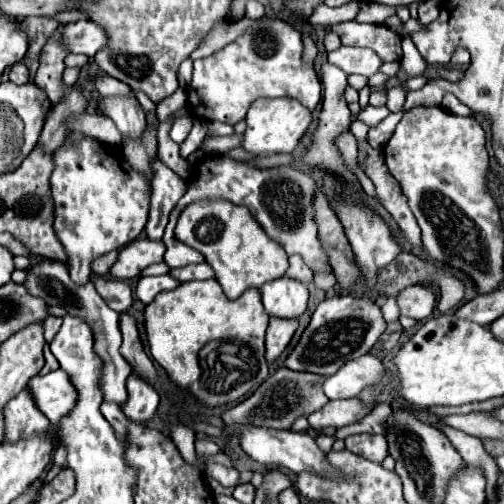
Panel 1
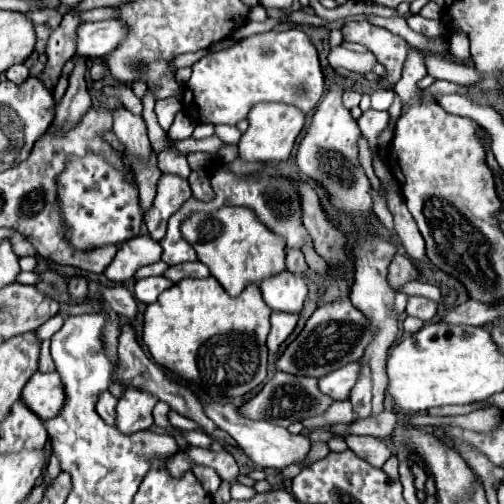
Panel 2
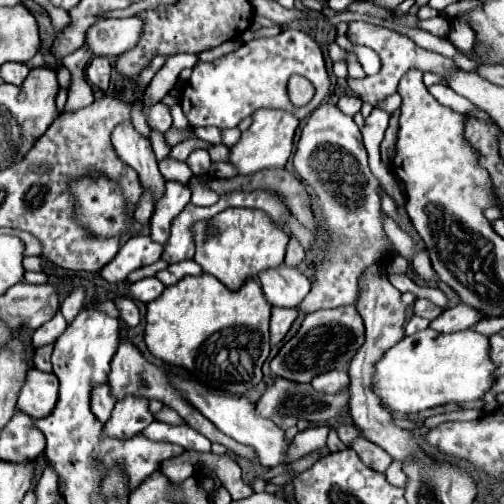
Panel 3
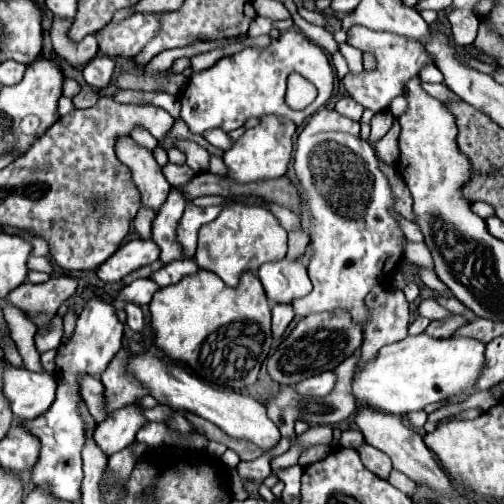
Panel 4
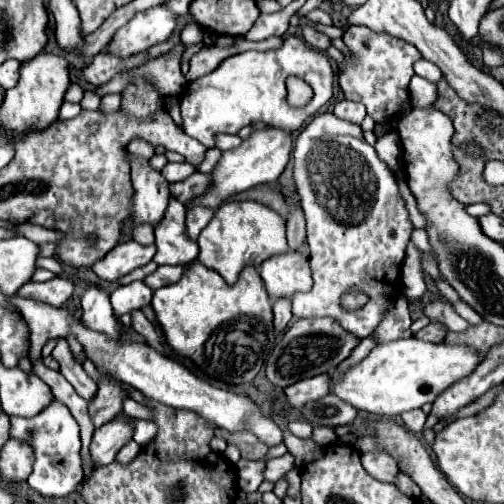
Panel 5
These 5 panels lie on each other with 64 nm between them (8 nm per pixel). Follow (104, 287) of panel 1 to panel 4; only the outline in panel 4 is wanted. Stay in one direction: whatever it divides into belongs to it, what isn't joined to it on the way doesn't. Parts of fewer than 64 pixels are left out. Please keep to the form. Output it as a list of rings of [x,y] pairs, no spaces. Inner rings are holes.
[[[136,304],[128,306],[126,314],[128,314],[128,326],[136,332],[142,332],[144,330],[144,314],[142,314],[140,306],[136,306]]]

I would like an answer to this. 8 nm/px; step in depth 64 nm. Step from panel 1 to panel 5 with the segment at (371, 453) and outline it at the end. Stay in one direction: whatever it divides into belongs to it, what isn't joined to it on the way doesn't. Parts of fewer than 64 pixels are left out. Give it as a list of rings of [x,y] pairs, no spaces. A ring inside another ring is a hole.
[[[380,452],[362,454],[362,466],[366,468],[368,474],[372,474],[376,480],[386,482],[386,484],[394,484],[400,474],[396,460],[390,458],[388,454],[380,454]]]

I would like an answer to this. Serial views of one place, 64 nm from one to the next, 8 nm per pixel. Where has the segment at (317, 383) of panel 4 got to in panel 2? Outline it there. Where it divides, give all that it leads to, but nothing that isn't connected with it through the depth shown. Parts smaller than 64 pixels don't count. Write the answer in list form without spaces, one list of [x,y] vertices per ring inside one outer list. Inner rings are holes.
[[[356,362],[338,368],[336,372],[330,372],[328,376],[322,376],[318,380],[320,392],[332,396],[334,400],[346,400],[348,392],[352,390],[352,384],[356,384]]]

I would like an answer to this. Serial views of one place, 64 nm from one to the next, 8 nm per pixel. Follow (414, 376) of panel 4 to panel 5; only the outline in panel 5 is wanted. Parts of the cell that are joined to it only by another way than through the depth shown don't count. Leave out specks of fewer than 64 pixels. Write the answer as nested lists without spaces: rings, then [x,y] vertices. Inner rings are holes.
[[[406,338],[378,344],[372,352],[348,368],[338,382],[332,380],[330,392],[340,400],[352,404],[358,410],[378,414],[378,416],[398,416],[406,410],[420,408],[426,402],[434,402],[444,388],[466,378],[476,370],[478,354],[468,346],[448,346],[448,344],[424,344],[422,340]]]

